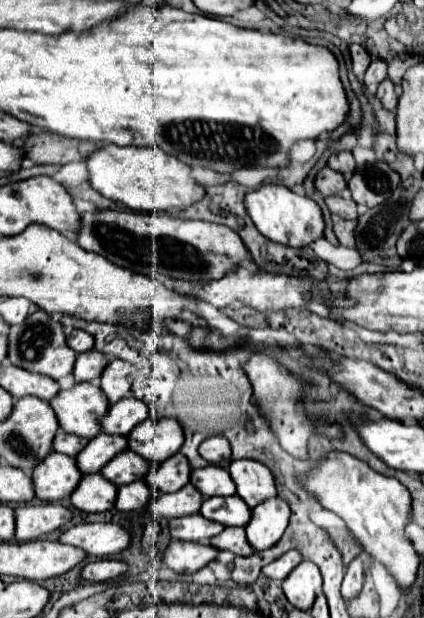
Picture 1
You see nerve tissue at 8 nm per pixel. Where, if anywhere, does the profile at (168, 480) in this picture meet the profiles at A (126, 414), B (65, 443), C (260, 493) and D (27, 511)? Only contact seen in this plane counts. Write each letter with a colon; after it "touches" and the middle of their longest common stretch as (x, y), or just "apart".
A: apart
B: apart
C: apart
D: apart

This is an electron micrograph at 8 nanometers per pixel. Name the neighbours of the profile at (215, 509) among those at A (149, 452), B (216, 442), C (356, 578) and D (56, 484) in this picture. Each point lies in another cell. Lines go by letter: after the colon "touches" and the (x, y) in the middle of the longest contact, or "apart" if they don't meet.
A: apart
B: apart
C: apart
D: apart

